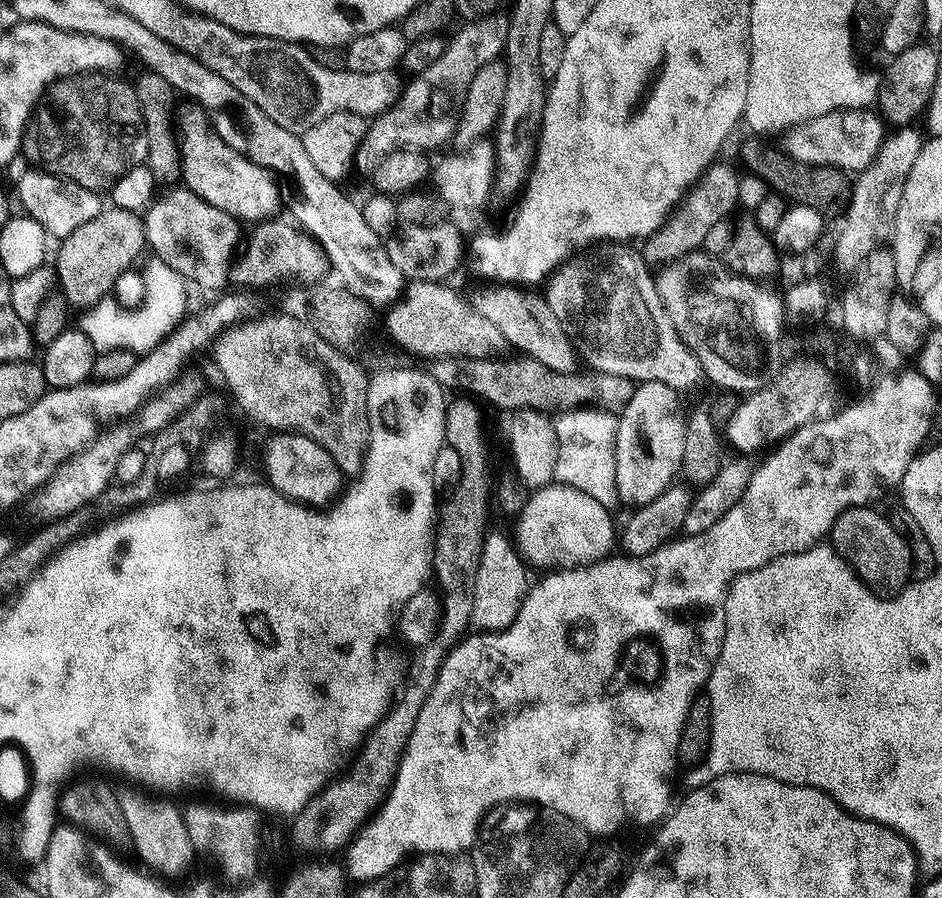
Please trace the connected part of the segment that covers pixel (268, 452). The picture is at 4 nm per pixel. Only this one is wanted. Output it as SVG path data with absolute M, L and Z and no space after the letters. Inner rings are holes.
M273 433L264 448L262 464L267 483L281 492L287 500L305 506L328 506L342 491L342 473L324 447L296 433Z

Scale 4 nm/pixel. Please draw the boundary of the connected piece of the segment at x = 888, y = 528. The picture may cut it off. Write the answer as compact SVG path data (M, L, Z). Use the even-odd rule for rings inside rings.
M872 506L847 508L834 522L830 543L871 592L892 598L910 583L914 572L912 555L904 536L894 530L883 511L880 513L876 510Z

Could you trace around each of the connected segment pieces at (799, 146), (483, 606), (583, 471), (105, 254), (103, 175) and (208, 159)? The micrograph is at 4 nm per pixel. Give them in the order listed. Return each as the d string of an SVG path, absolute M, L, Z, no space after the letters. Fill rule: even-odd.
M844 108L795 127L788 134L784 150L801 164L830 165L849 174L859 174L874 163L880 153L886 137L884 127L885 121L875 111Z
M489 531L483 537L472 582L471 627L481 632L501 632L514 620L524 600L530 580L524 577L526 566L516 550L500 532Z
M578 408L575 412L562 412L555 417L556 426L556 475L561 484L574 490L582 490L582 494L590 494L594 502L605 506L617 503L615 488L615 438L617 417L611 412L600 412L597 408Z
M108 206L59 244L54 263L56 284L71 307L73 304L76 310L83 310L105 299L119 276L133 267L132 260L141 259L140 251L146 248L144 221L135 212Z
M80 72L76 76L55 80L44 91L24 126L22 156L32 163L29 165L45 172L55 172L57 176L73 180L90 192L99 193L100 188L111 189L112 184L126 174L126 170L134 170L134 166L145 163L148 147L140 99L136 97L135 87L120 78L119 75L103 72Z
M184 102L184 105L177 107L174 112L174 131L178 137L180 147L180 170L182 173L183 187L188 188L198 198L210 202L210 206L218 206L226 214L235 216L241 222L263 222L275 217L280 208L280 188L276 185L277 177L271 171L265 169L261 164L249 158L243 151L231 148L218 133L212 129L209 113L198 104Z

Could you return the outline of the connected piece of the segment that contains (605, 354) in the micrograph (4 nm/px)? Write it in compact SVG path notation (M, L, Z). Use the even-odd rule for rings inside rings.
M635 247L609 248L612 249L601 260L596 260L593 264L569 263L547 281L546 299L550 310L554 310L554 314L558 314L558 318L574 333L575 339L582 345L583 359L585 356L595 371L618 374L633 382L657 380L677 390L694 387L699 380L705 379L704 368L678 334L670 314L666 314L664 303L656 289L653 269L637 249L636 252L632 249Z

